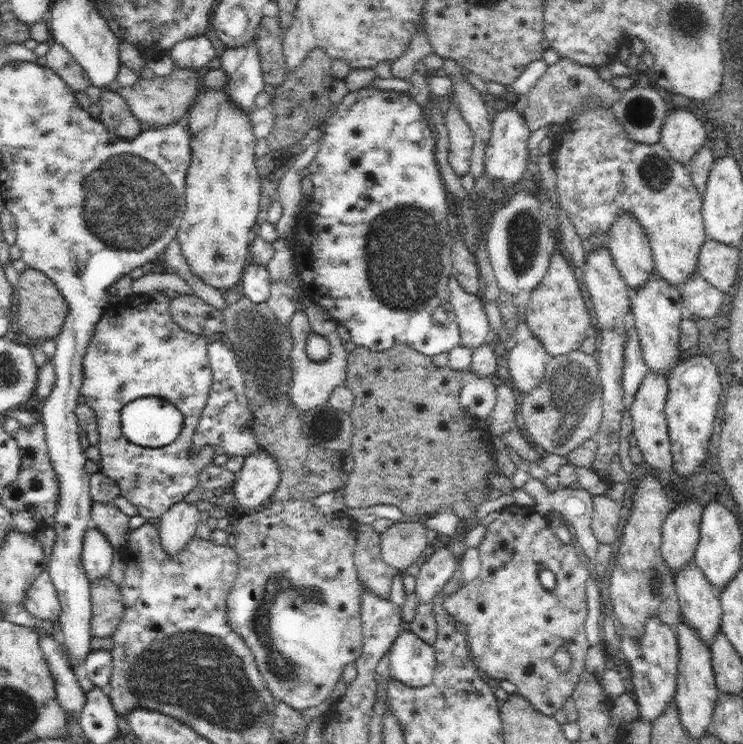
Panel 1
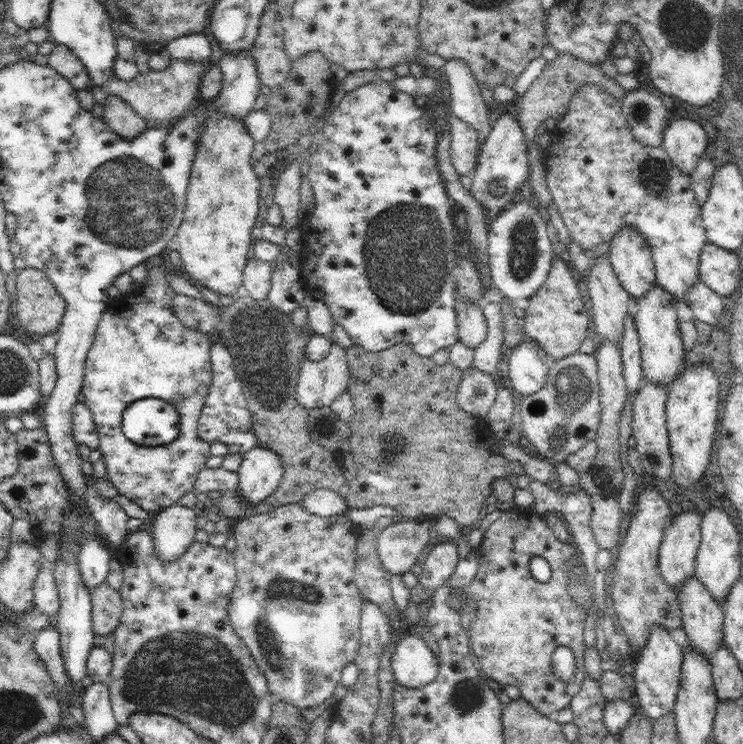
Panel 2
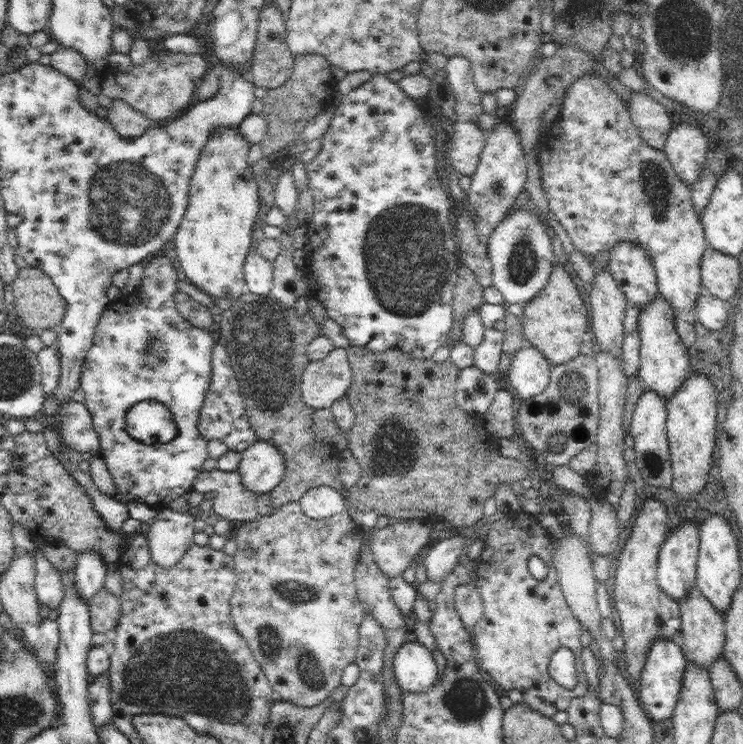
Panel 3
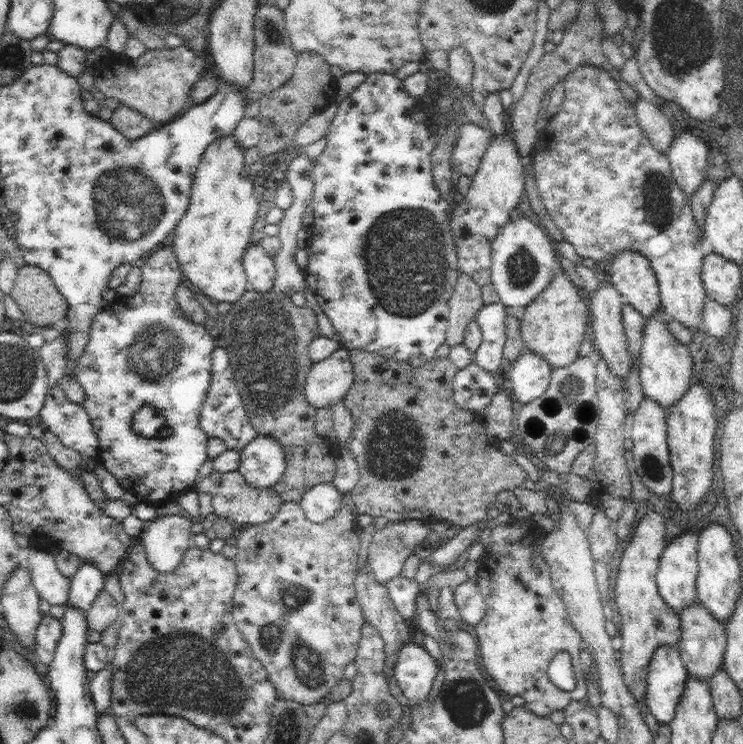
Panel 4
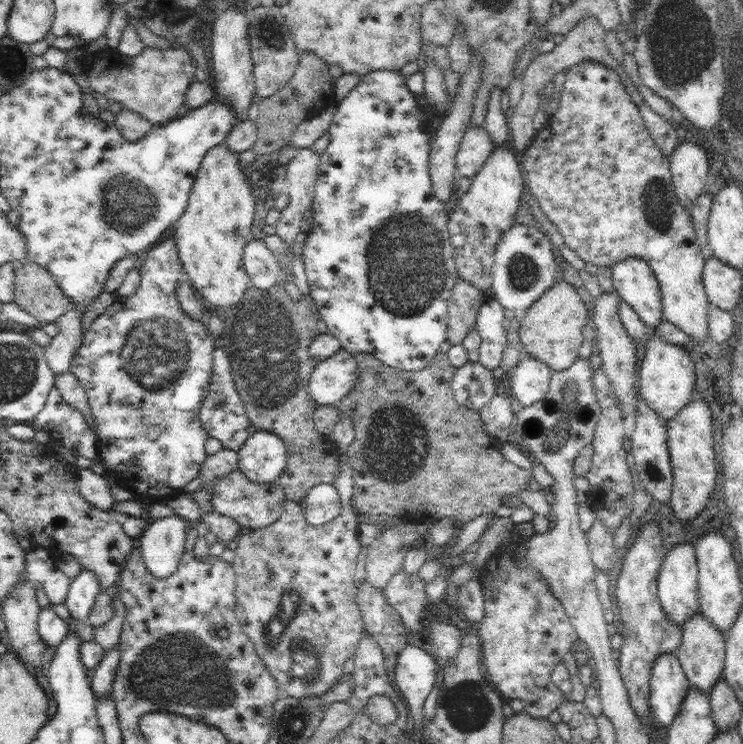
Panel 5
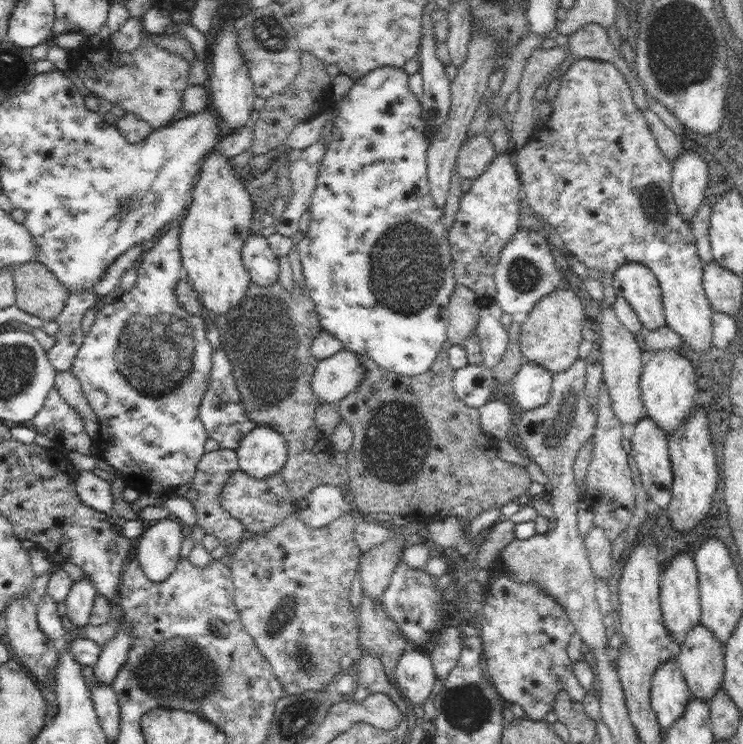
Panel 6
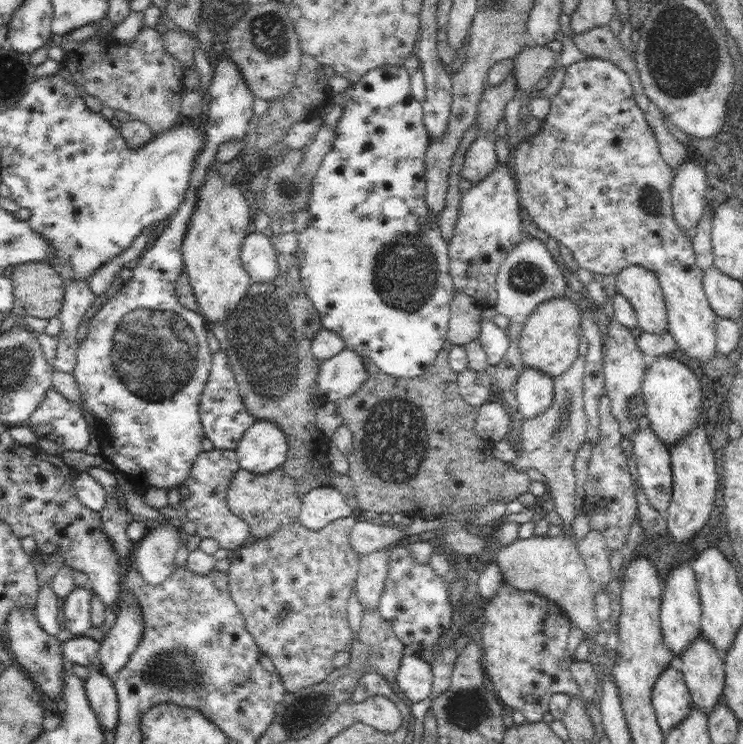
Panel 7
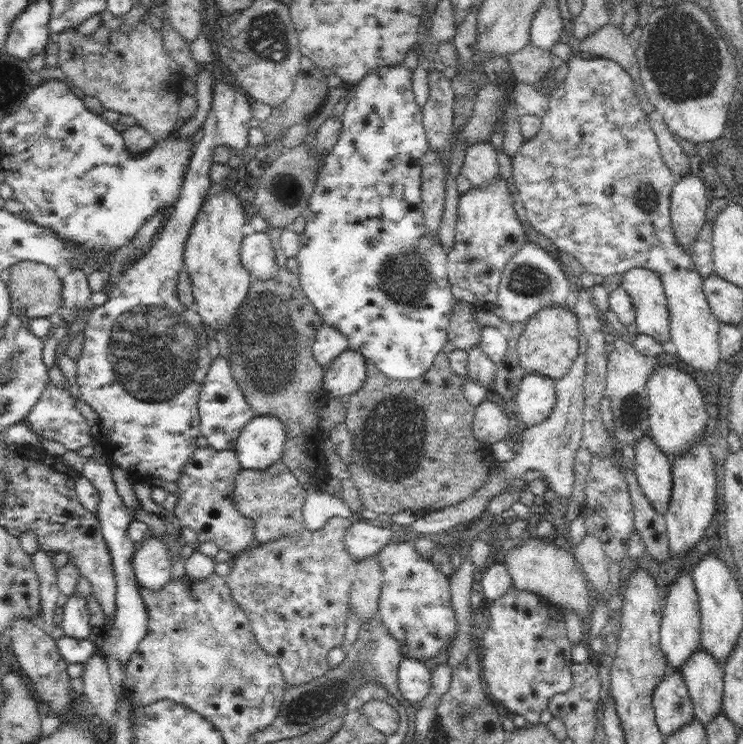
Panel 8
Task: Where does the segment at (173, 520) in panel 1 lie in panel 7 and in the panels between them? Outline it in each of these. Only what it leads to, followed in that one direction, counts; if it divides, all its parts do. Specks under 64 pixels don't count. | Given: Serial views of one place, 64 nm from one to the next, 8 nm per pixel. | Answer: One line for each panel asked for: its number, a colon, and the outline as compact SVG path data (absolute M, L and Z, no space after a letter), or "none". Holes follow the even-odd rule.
2: M173 504L163 512L155 514L153 524L153 546L157 548L157 558L163 562L175 562L187 556L189 544L195 540L195 518L197 510L181 504Z
3: M161 508L153 524L147 528L149 554L161 568L173 568L177 562L187 558L187 550L193 544L195 532L193 522L197 512Z
4: M157 514L157 518L139 534L147 562L161 574L173 572L191 546L191 516Z
5: M173 514L169 518L151 520L147 528L137 536L141 548L141 560L151 576L169 578L177 572L185 550L187 520Z
6: M175 518L145 524L143 534L135 542L133 554L137 554L137 562L147 580L159 584L175 572L175 566L181 560L179 548L183 538L181 522Z
7: M159 520L151 524L145 536L135 542L133 564L141 580L147 586L163 586L167 578L173 574L175 554L181 546L181 538L177 528L169 520Z

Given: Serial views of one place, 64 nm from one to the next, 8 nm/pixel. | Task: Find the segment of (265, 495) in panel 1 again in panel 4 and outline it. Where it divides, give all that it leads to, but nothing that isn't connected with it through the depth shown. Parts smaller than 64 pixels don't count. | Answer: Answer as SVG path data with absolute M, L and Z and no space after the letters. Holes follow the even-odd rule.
M257 436L239 452L239 474L257 490L273 488L285 474L285 454L281 444L269 436Z

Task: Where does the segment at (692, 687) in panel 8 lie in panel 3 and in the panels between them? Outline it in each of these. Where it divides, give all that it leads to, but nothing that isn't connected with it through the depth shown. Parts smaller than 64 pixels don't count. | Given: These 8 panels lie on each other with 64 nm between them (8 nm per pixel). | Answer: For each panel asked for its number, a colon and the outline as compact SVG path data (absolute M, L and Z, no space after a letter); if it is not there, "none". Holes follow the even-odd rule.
3: M697 586L679 600L679 610L681 610L681 634L683 634L683 656L685 660L693 660L695 664L701 664L709 668L725 648L725 626L723 626L723 614L715 610L715 606L697 590Z
4: M699 598L693 604L687 604L679 612L679 620L681 620L681 626L679 626L681 640L677 644L679 644L679 652L681 652L681 662L685 664L689 674L709 680L713 676L713 672L717 672L723 666L723 654L725 654L725 646L727 646L725 624L717 622Z
5: M701 610L693 612L683 624L681 624L681 644L675 650L681 668L689 680L689 686L695 686L697 690L709 694L713 684L719 680L723 674L723 664L725 664L725 636L717 626L713 626Z
6: M697 624L697 626L687 630L687 634L685 634L675 658L679 662L679 670L681 670L683 678L687 682L689 694L691 696L699 696L701 700L705 700L709 704L709 700L719 690L719 686L723 686L723 674L725 674L723 644L717 640L717 636L709 628Z
7: M699 632L699 636L695 636L695 640L689 644L689 648L685 648L685 652L679 654L679 658L681 674L691 702L705 714L709 714L719 698L723 698L723 656L717 652L713 642L705 638L703 632Z

